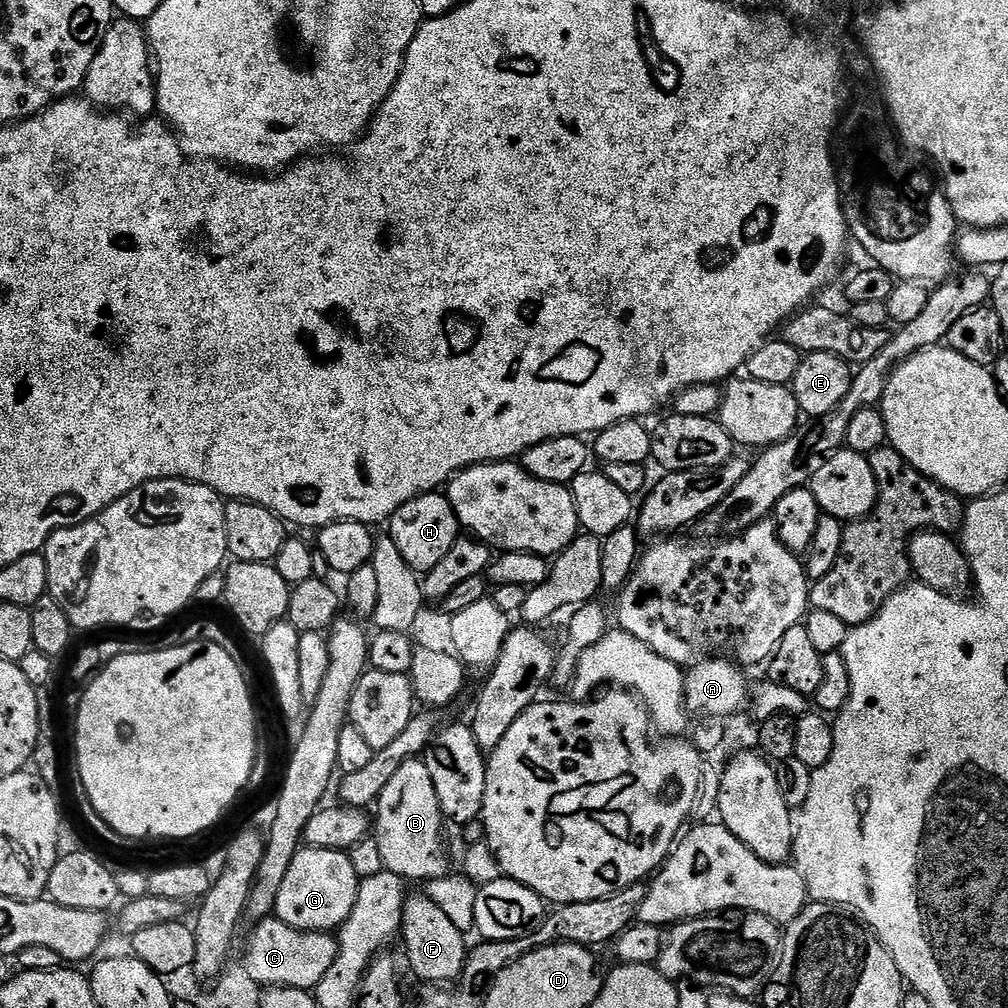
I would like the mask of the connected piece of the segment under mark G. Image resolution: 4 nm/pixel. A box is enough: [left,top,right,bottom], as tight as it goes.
[275,847,361,932]

